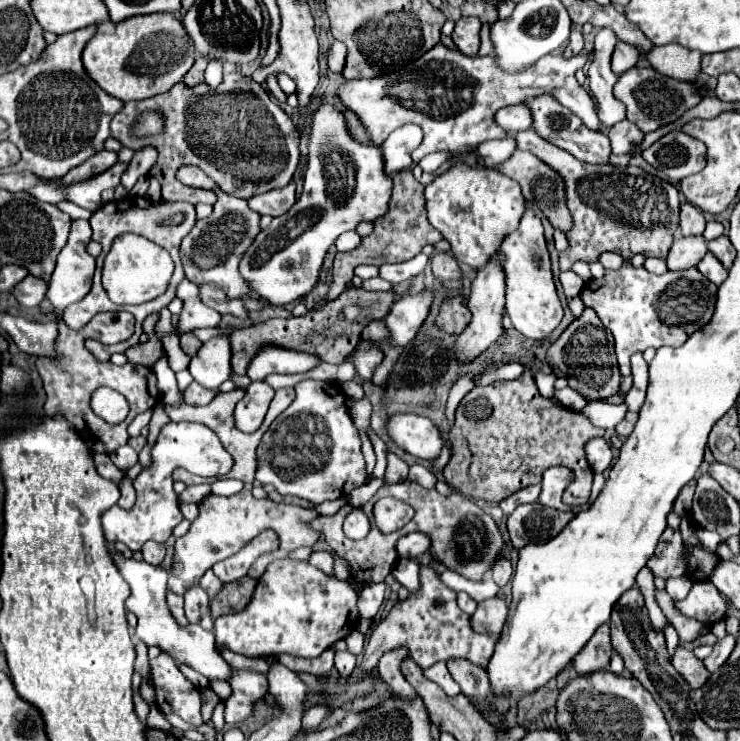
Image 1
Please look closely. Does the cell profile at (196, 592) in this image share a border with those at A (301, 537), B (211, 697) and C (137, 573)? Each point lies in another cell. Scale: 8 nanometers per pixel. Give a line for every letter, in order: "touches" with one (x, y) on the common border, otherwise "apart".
A: touches (189, 589)
B: apart
C: touches (201, 626)

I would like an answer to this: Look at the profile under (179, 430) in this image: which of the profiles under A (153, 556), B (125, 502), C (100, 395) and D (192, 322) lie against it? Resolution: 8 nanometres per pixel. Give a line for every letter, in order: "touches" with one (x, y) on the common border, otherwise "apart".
A: touches (151, 540)
B: touches (134, 502)
C: apart
D: apart

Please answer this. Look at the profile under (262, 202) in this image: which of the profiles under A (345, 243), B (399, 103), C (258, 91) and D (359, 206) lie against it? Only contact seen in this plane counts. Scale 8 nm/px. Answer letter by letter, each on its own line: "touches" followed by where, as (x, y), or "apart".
A: apart
B: apart
C: touches (269, 189)
D: touches (287, 211)

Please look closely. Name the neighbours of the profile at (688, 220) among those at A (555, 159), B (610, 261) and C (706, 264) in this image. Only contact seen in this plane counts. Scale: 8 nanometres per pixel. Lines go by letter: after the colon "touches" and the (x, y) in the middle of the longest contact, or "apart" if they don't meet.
A: touches (678, 216)
B: apart
C: apart

